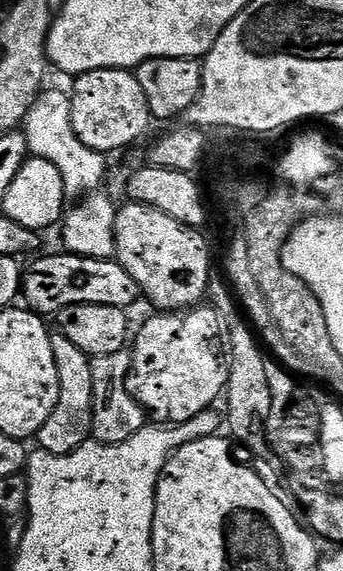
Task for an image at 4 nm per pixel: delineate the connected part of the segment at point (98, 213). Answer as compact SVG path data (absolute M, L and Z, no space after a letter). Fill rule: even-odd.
M48 87L29 106L27 117L23 119L21 131L27 140L27 151L31 156L45 158L45 162L53 162L61 174L61 182L65 182L68 197L87 196L80 204L72 203L66 209L61 221L63 228L63 245L73 256L109 260L115 255L115 213L114 204L103 192L95 192L103 184L107 176L108 157L102 152L93 150L77 138L71 121L71 98L66 91Z

